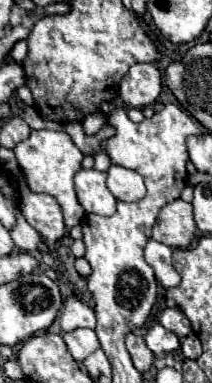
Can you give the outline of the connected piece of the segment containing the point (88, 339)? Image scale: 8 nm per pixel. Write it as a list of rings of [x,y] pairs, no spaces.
[[[77,328],[73,332],[63,334],[63,340],[71,352],[71,356],[81,364],[93,350],[99,348],[99,338],[91,328]]]

